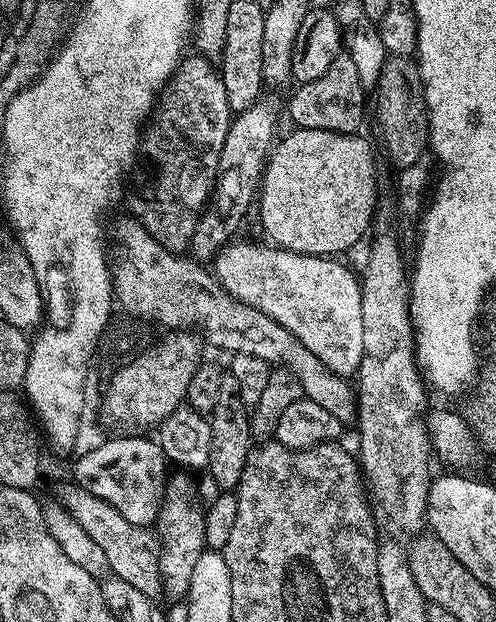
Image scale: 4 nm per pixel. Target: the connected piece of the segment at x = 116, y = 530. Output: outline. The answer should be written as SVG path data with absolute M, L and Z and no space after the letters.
M73 479L62 481L55 487L54 493L57 504L66 509L68 515L84 527L84 532L92 538L100 547L104 547L104 559L108 559L113 576L124 583L132 583L136 591L140 591L146 597L154 599L163 592L162 572L158 562L158 550L160 548L155 534L149 528L128 523L116 507L104 503L104 499L96 499L92 491L84 491L78 482Z

